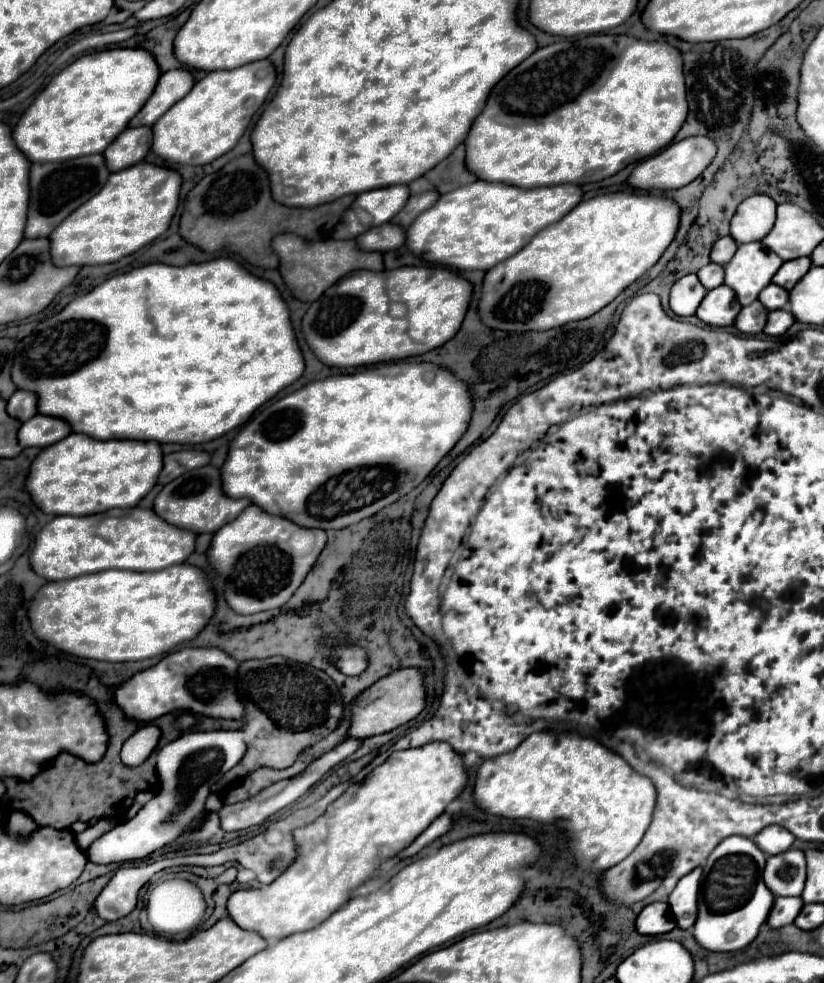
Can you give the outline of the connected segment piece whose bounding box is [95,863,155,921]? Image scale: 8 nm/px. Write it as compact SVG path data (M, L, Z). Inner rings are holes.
M127 863L117 869L113 879L95 901L95 913L105 921L117 921L129 915L137 905L141 887L155 875L155 863L143 865Z

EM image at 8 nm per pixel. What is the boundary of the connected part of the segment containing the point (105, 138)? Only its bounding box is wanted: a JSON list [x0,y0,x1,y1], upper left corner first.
[13,49,159,163]

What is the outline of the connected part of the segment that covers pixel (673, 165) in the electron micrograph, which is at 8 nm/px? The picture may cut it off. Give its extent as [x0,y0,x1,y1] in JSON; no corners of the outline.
[627,137,715,191]

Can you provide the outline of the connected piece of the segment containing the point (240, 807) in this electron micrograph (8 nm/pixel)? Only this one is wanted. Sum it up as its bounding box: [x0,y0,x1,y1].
[219,737,363,831]

